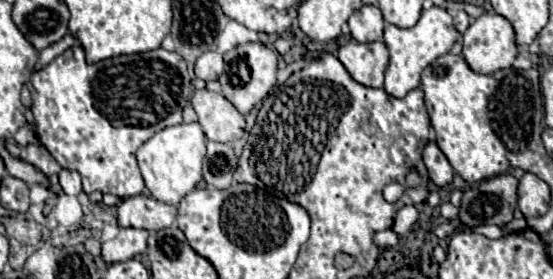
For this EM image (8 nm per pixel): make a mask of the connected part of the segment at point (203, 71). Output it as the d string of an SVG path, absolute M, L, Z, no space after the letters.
M204 52L196 60L196 76L202 80L216 80L224 72L224 60L218 52Z

